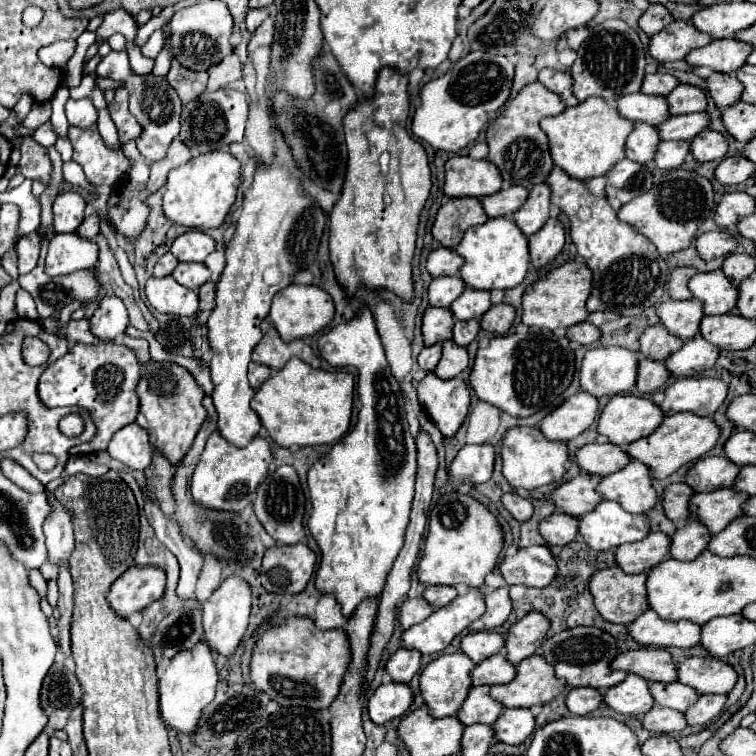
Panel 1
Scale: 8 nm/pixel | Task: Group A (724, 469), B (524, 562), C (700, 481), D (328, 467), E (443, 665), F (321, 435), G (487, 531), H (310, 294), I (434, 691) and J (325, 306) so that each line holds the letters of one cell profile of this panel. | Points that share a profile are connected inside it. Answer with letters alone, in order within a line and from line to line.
A C
B
D
E I
F
G
H J

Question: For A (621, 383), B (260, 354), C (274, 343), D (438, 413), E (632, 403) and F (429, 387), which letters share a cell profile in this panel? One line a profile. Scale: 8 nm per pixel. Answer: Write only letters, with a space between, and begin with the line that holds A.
A
B C
D F
E

